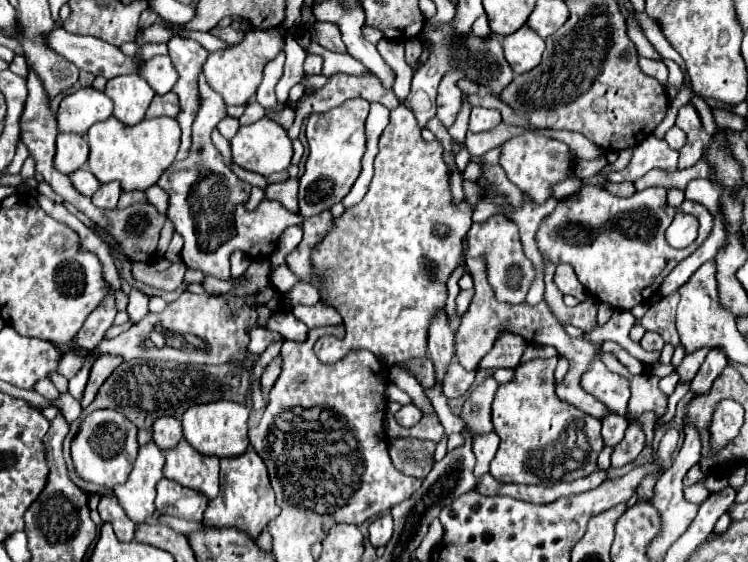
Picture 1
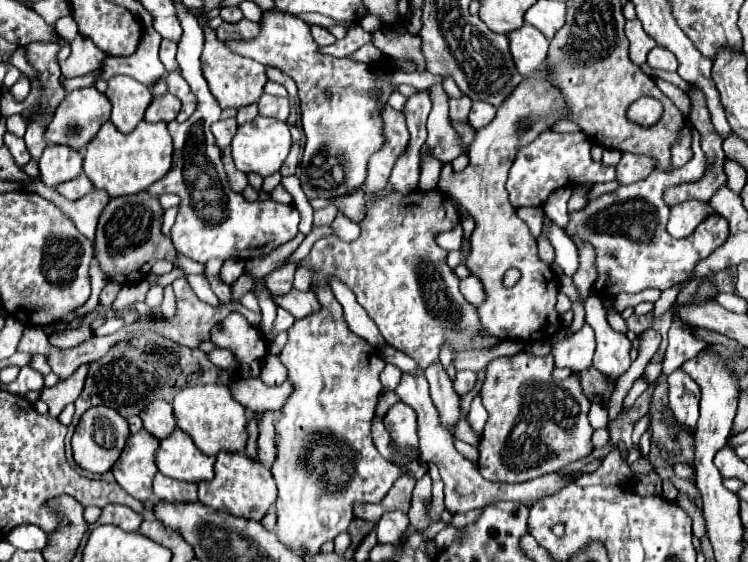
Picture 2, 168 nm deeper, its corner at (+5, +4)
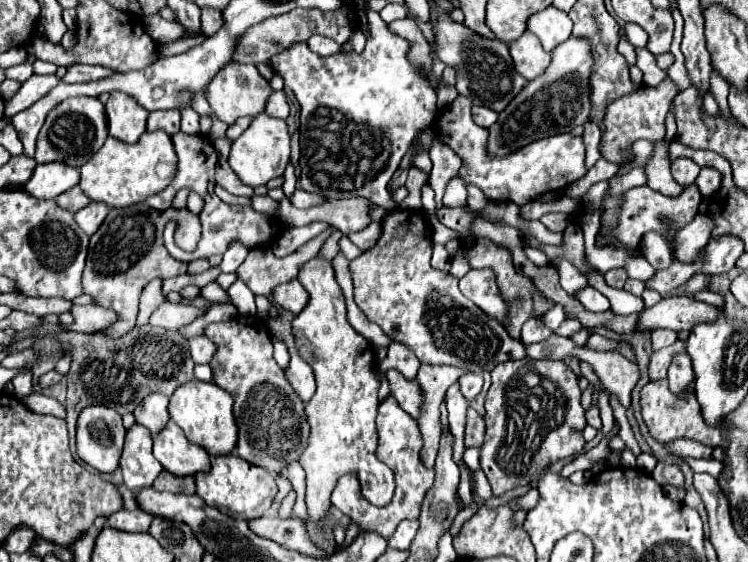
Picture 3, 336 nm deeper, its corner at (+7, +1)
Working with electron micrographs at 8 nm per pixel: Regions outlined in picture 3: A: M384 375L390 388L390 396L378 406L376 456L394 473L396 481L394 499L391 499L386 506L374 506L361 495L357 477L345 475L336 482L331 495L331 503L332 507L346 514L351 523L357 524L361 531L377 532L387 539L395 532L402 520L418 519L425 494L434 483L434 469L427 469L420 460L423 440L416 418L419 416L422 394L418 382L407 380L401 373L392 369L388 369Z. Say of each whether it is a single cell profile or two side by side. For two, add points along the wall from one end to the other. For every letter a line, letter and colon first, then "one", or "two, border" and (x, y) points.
A: two, border (390, 396), (402, 408), (415, 419)

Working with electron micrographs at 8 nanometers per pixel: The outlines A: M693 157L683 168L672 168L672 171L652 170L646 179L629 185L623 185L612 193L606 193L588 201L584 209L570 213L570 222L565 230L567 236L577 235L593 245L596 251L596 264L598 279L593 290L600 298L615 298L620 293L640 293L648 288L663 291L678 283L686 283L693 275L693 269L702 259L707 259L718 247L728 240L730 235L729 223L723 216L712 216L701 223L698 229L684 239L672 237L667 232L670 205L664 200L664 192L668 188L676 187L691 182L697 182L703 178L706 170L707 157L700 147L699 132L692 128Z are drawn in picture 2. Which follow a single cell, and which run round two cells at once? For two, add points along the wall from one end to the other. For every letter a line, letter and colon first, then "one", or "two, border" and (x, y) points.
A: one

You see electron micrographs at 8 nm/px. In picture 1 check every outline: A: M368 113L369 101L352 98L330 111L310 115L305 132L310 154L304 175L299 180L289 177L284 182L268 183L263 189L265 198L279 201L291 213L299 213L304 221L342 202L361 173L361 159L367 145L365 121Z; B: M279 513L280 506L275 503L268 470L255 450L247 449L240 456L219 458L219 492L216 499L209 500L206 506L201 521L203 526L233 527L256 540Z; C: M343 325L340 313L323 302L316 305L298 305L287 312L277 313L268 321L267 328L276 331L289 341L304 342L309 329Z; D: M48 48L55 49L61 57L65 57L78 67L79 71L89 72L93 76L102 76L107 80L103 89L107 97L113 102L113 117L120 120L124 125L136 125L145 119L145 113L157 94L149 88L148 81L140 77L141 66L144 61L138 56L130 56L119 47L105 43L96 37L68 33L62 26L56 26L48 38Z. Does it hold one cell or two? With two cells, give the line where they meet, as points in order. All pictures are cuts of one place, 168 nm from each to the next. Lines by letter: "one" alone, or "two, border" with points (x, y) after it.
A: two, border (299, 180), (297, 194), (299, 212)
B: one
C: two, border (288, 310), (305, 324), (308, 330)
D: two, border (138, 74), (119, 74), (107, 80)

